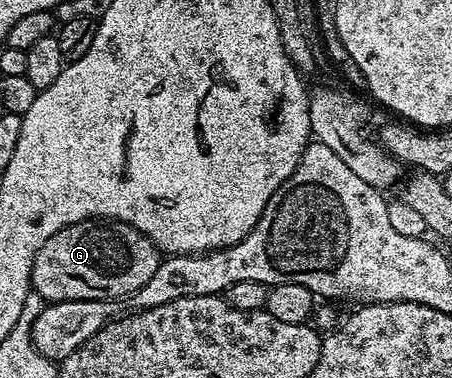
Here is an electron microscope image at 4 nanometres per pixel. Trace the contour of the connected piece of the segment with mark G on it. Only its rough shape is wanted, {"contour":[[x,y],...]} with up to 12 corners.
{"contour":[[84,219],[43,241],[46,304],[118,301],[155,277],[139,229]]}

